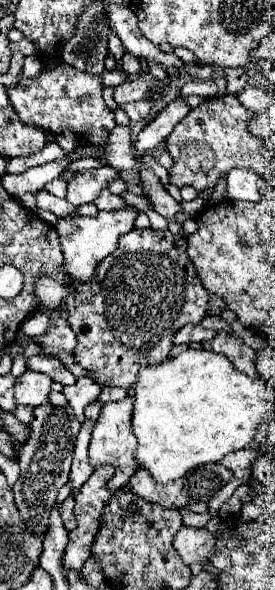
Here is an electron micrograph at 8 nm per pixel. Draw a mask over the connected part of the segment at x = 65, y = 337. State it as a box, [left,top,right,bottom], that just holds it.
[35,312,77,352]

